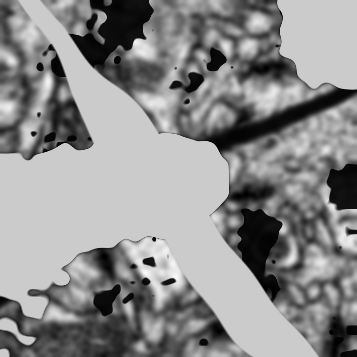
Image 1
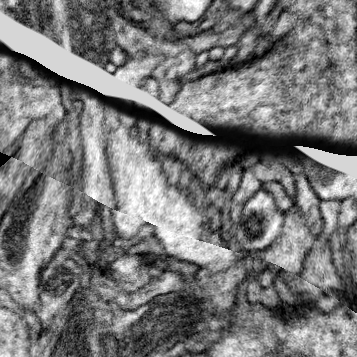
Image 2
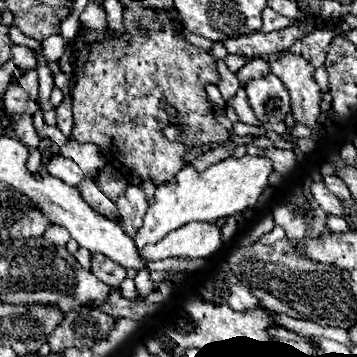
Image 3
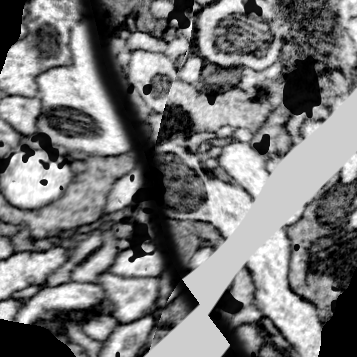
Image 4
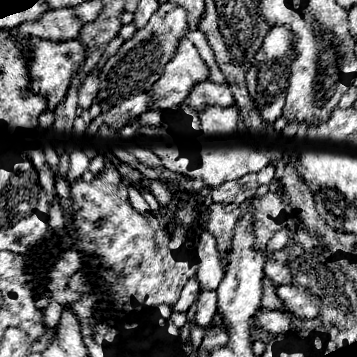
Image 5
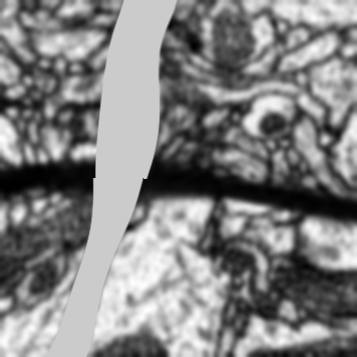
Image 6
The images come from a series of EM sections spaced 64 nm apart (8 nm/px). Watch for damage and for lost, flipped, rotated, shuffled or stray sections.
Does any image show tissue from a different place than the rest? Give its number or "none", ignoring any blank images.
4

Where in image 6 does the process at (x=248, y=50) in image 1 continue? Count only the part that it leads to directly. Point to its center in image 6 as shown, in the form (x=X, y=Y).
(x=10, y=144)

